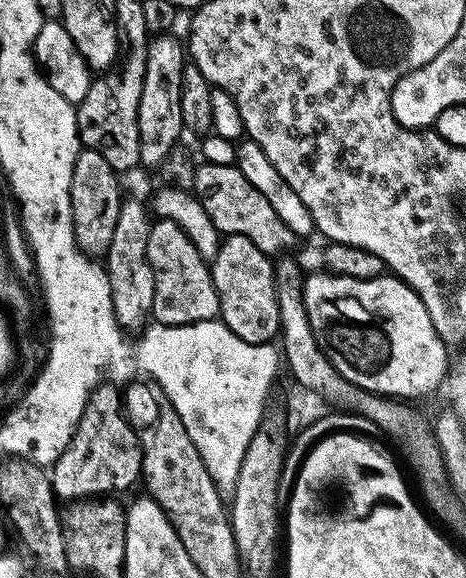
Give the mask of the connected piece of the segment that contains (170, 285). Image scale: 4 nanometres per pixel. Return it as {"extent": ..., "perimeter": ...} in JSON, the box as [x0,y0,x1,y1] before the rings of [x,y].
{"extent":[147,219,221,324],"perimeter":[[[154,219],[147,234],[147,262],[155,274],[155,302],[151,313],[158,324],[194,324],[218,319],[221,307],[210,265],[195,250],[191,238],[175,222]]]}

